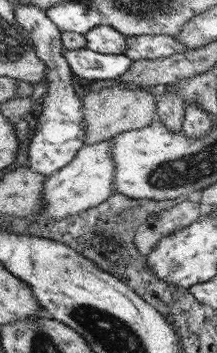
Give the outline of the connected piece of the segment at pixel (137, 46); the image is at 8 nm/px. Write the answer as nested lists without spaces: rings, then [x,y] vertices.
[[[165,35],[132,36],[127,38],[127,42],[129,43],[127,49],[124,50],[125,55],[134,61],[169,57],[188,50],[187,46],[176,38]]]

